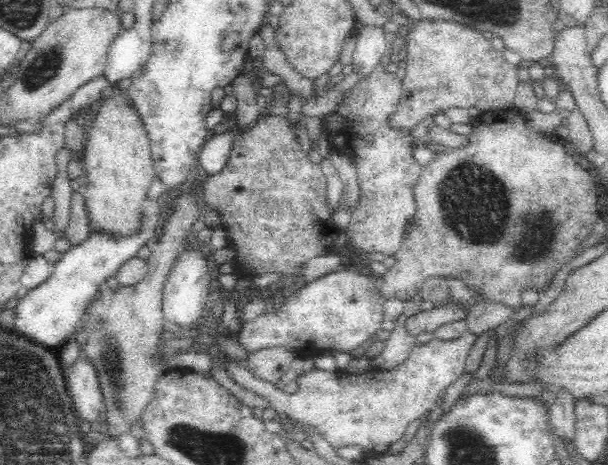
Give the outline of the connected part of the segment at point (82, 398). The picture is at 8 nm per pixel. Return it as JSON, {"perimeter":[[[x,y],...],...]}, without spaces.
{"perimeter":[[[82,353],[64,368],[64,376],[78,418],[88,422],[96,420],[105,406],[96,363]]]}

